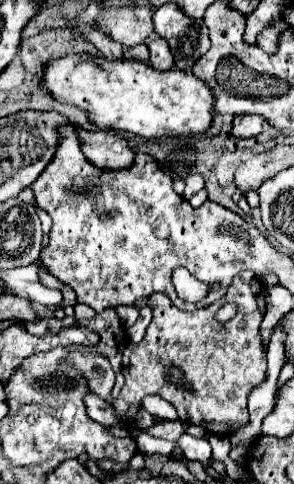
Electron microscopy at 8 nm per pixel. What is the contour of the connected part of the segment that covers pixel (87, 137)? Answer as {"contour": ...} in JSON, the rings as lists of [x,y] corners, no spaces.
{"contour":[[[80,128],[82,150],[90,162],[100,168],[128,168],[136,156],[128,140],[112,132],[86,132]]]}

